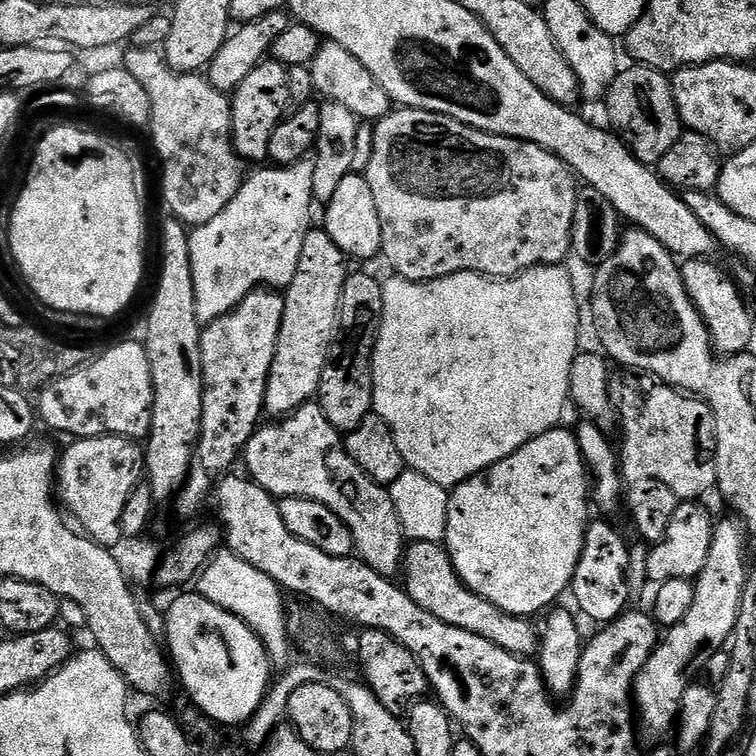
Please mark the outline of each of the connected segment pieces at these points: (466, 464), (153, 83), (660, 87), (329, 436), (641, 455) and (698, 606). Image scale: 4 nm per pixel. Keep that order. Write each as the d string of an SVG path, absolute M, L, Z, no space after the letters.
M543 264L512 276L508 280L497 280L494 276L483 276L477 272L459 272L446 278L414 282L395 274L383 281L382 318L380 332L376 336L376 346L372 350L372 412L390 426L398 454L402 454L405 465L418 474L426 474L430 482L449 490L457 488L471 476L479 476L490 466L510 458L514 450L526 446L534 438L546 434L557 427L570 407L571 368L580 346L580 304L576 301L576 284L567 272L567 267L558 264Z
M132 48L125 54L122 67L134 74L146 94L150 94L152 107L152 144L160 159L160 184L164 187L164 200L171 215L185 226L195 226L210 222L217 214L222 214L226 206L238 194L240 185L246 179L245 165L232 144L232 102L225 93L219 92L203 75L173 72L157 49L138 50Z
M631 66L620 70L616 80L609 86L606 103L608 102L608 120L611 131L623 140L624 145L639 160L649 166L659 165L662 154L678 142L682 134L682 125L678 106L674 102L671 79L656 68Z
M306 403L291 416L268 423L272 424L257 427L244 447L242 464L248 467L247 475L277 498L297 496L322 502L326 510L334 510L350 526L355 555L378 574L395 577L404 562L406 537L398 510L394 510L391 491L371 480L362 466L350 458L344 449L345 437L330 426L319 403Z
M660 386L656 396L650 397L648 401L644 401L634 389L628 388L621 394L620 398L618 396L618 428L619 431L624 431L624 437L621 438L620 444L618 442L618 455L626 508L628 506L629 510L632 511L632 520L636 523L637 530L645 536L643 539L648 542L659 542L664 539L670 518L674 514L674 510L678 510L678 506L699 501L704 498L700 496L704 496L708 491L713 491L716 488L716 423L714 422L714 414L705 400L691 394L685 394L671 386Z
M739 519L724 520L712 529L710 554L704 568L694 583L694 606L682 622L663 633L646 666L636 675L632 684L632 699L638 724L652 736L671 733L677 723L682 694L697 679L696 668L703 669L714 653L721 651L731 641L732 631L738 622L738 610L742 606L742 594L750 575L748 560L744 557L746 533Z

